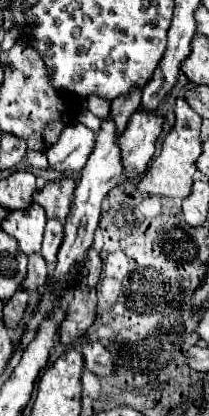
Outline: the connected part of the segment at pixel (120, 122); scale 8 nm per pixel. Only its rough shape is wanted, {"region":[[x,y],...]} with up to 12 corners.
{"region":[[142,89],[112,101],[110,117],[118,133],[126,129],[130,115],[140,107]]}

